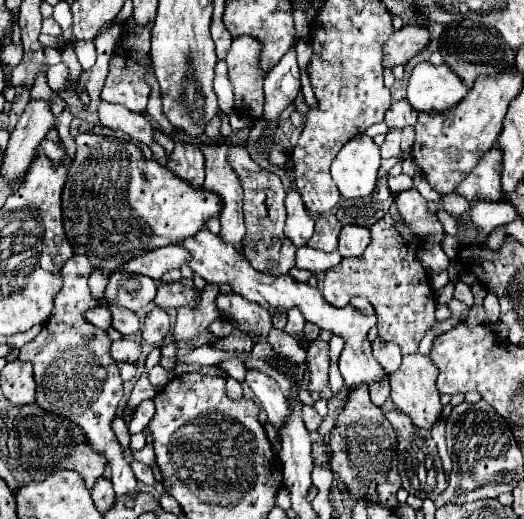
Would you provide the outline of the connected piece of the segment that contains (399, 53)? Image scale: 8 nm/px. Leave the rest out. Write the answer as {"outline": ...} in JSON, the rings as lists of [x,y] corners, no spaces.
{"outline":[[[406,24],[400,30],[394,30],[384,46],[384,66],[406,64],[416,54],[420,54],[430,44],[430,32],[420,24]]]}

